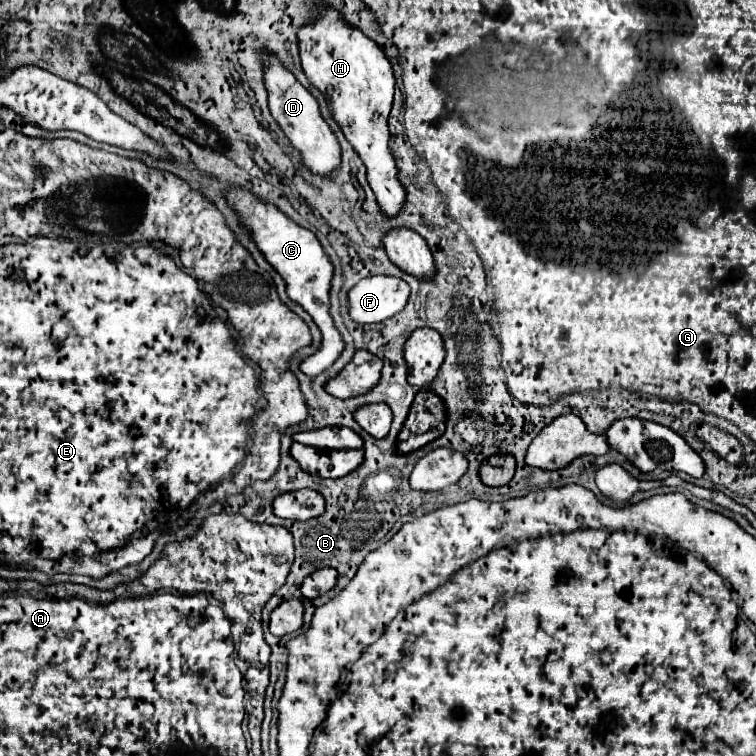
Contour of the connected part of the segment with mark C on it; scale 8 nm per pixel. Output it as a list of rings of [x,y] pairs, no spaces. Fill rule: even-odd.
[[[239,187],[229,191],[227,199],[239,211],[245,227],[251,231],[251,235],[253,235],[257,247],[263,251],[265,259],[285,279],[287,295],[295,303],[299,303],[313,317],[317,327],[321,329],[321,333],[323,333],[321,349],[301,363],[301,371],[305,375],[309,375],[311,379],[321,375],[321,371],[325,371],[329,365],[333,365],[339,359],[339,355],[343,353],[343,349],[345,349],[345,341],[343,341],[341,333],[337,331],[337,327],[333,323],[333,317],[329,313],[329,291],[331,291],[331,279],[333,279],[333,263],[331,263],[331,259],[323,251],[323,247],[321,247],[321,243],[319,243],[319,239],[315,237],[313,231],[293,223],[277,207],[271,207],[267,203],[257,201],[249,191],[239,189]]]

